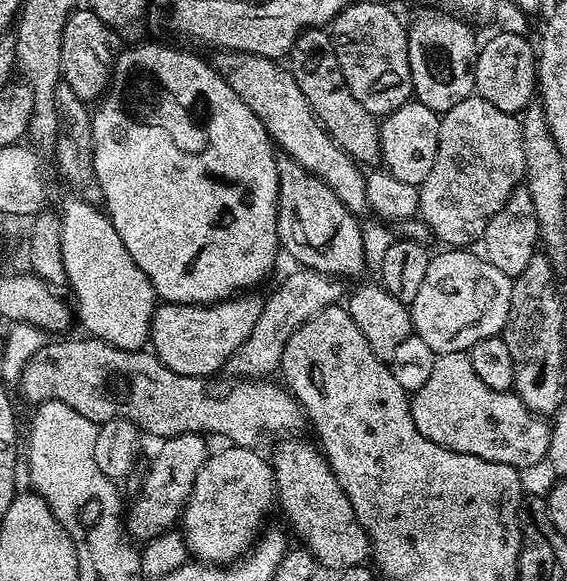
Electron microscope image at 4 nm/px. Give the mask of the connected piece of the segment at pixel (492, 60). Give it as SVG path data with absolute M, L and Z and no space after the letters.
M494 32L489 42L477 50L477 60L473 62L473 88L476 96L482 97L491 107L514 115L524 113L527 106L534 104L538 92L537 49L524 33Z

